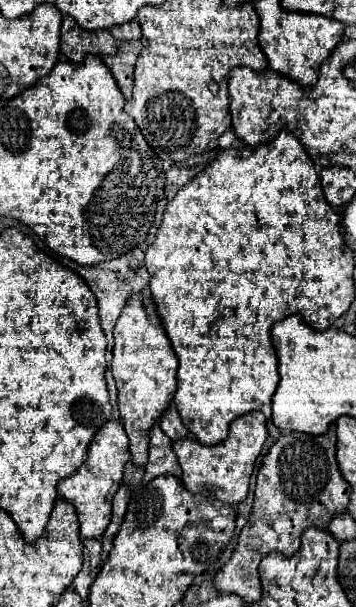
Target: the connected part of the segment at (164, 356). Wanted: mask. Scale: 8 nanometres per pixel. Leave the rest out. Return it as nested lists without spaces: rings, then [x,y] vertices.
[[[133,294],[117,320],[111,374],[117,384],[117,406],[123,428],[131,442],[131,462],[143,466],[147,462],[149,430],[157,424],[157,418],[161,418],[161,414],[173,404],[177,386],[177,356],[173,354],[171,342],[159,322],[155,304],[149,294]]]

